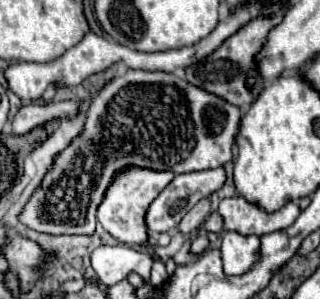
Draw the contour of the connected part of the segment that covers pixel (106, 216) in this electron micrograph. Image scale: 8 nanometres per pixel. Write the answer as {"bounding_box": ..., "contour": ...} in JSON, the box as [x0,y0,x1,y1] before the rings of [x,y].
{"bounding_box":[98,166,176,244],"contour":[[[126,166],[118,170],[118,174],[114,174],[114,182],[106,188],[102,204],[98,206],[98,222],[122,244],[144,244],[146,206],[172,182],[174,176],[176,174],[170,174],[170,170],[146,170],[138,166]]]}

